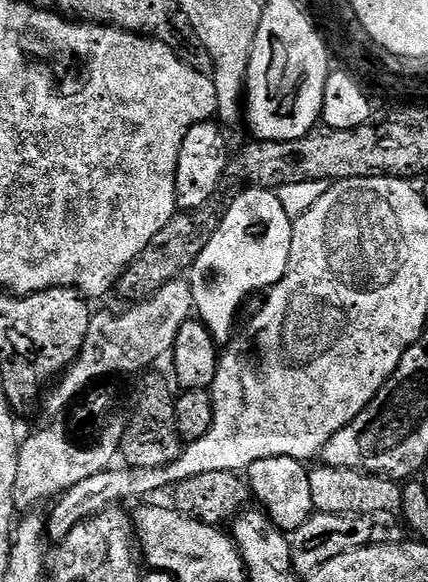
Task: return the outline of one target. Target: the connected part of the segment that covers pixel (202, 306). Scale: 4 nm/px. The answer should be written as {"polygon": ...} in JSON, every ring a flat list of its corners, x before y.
{"polygon":[[246,186,229,203,225,215,220,216,217,224,215,237,207,241,203,253,193,262,191,274,188,276,189,283,193,287,193,305,205,328,213,334,218,341,230,338,229,330,237,319,237,310,241,302,248,297,252,291,264,292,274,287,285,275,285,270,291,257,291,237,293,236,293,219,287,208,281,204,281,199,276,190,263,187]]}

